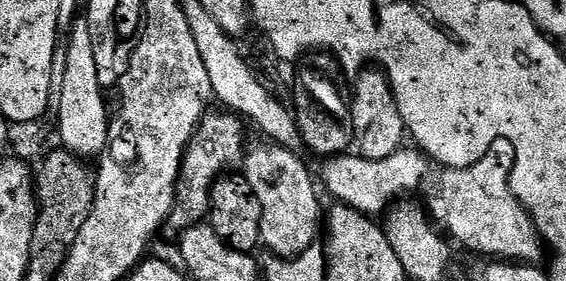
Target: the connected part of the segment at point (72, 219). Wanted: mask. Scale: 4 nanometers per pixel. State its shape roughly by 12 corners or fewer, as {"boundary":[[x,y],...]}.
{"boundary":[[55,150],[37,176],[34,251],[63,262],[97,199],[91,172]]}

